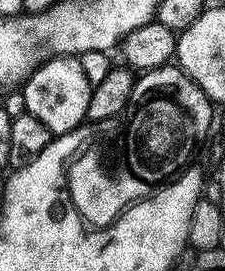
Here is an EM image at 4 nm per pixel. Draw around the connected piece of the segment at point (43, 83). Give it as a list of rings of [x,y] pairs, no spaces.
[[[57,56],[39,65],[26,77],[21,91],[27,111],[33,114],[33,118],[41,118],[52,134],[70,134],[87,120],[92,87],[89,78],[85,78],[85,70],[81,70],[79,59],[75,56]]]

